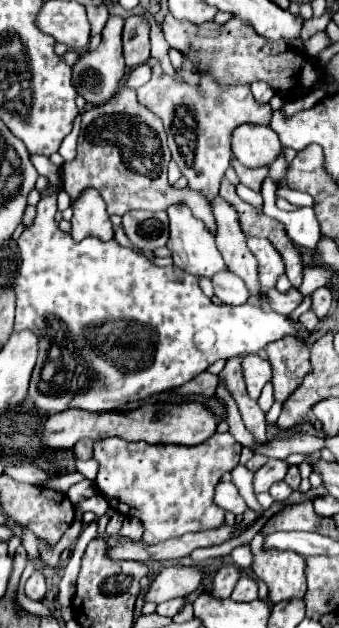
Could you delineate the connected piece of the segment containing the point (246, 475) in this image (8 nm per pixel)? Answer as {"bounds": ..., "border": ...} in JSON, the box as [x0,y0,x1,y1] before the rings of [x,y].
{"bounds":[232,464,263,514],"border":[[[238,464],[238,466],[232,470],[232,482],[234,482],[236,488],[240,490],[240,494],[242,494],[242,498],[244,498],[247,506],[258,514],[262,513],[263,509],[258,500],[256,500],[254,490],[252,490],[252,472],[244,465]]]}

